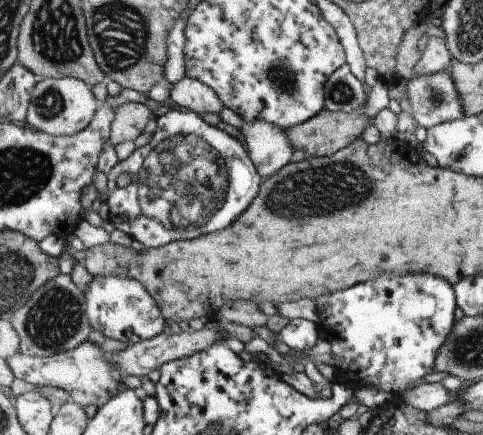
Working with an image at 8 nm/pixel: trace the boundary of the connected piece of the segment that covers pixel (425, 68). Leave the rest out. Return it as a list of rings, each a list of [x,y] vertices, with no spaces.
[[[439,32],[434,33],[428,37],[425,51],[416,65],[415,72],[418,76],[438,73],[447,69],[453,61],[454,57],[449,52],[444,35]]]

